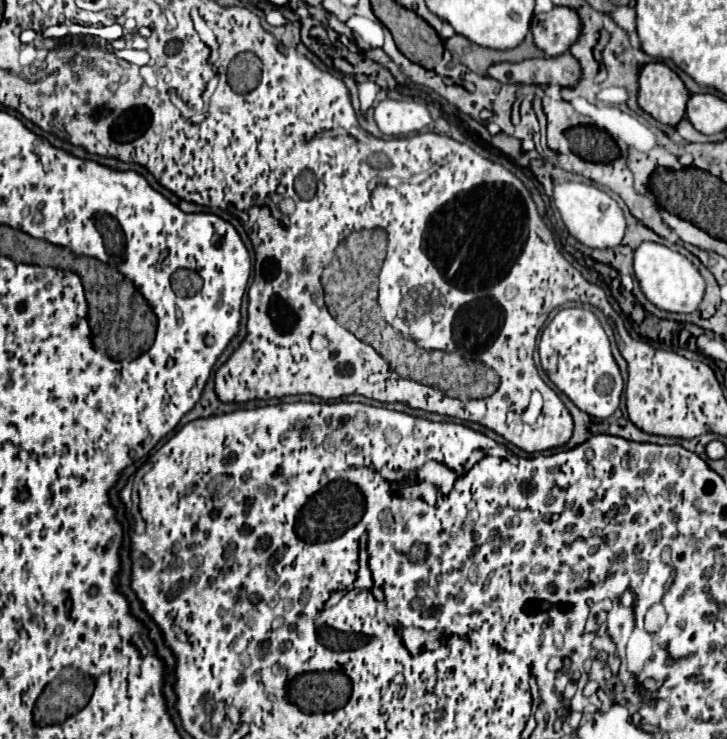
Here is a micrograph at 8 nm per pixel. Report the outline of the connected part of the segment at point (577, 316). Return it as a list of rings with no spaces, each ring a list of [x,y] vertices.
[[[586,308],[560,310],[540,336],[540,362],[548,378],[582,412],[594,418],[608,418],[620,404],[622,376],[610,352],[610,340],[598,318]]]

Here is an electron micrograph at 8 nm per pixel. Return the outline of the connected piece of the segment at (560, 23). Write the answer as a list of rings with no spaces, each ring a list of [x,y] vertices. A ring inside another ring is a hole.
[[[556,6],[552,12],[538,18],[532,24],[534,42],[548,56],[560,56],[568,52],[572,42],[576,42],[580,36],[580,16],[572,8]],[[538,18],[544,22],[542,26],[538,26]]]

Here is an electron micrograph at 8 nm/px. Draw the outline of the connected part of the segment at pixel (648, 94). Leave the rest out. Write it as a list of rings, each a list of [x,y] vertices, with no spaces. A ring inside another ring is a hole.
[[[654,62],[640,72],[638,104],[662,124],[676,126],[686,116],[690,92],[666,64]]]

